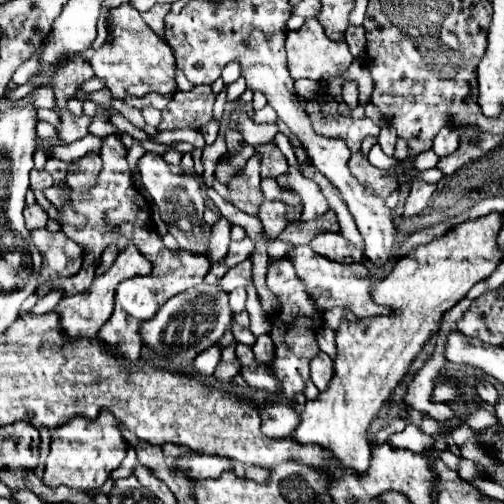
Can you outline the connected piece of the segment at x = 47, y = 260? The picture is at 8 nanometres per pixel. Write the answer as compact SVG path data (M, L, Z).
M34 230L32 242L42 254L42 280L56 276L72 276L82 266L82 246L70 240L64 232Z

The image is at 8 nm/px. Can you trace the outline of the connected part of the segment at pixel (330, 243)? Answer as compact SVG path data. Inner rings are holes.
M322 232L322 234L318 234L318 236L314 236L310 240L310 248L314 252L320 252L326 258L332 258L332 260L338 260L338 262L346 262L346 264L362 262L362 258L364 258L362 250L350 246L342 232L336 232L336 234Z

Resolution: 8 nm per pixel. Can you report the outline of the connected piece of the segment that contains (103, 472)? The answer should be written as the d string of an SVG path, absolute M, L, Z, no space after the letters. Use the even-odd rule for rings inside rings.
M102 414L92 421L81 416L75 417L55 429L52 429L50 454L42 478L42 482L50 488L64 484L84 492L96 490L106 482L108 474L116 470L126 456L126 442L116 426L116 420L108 414Z

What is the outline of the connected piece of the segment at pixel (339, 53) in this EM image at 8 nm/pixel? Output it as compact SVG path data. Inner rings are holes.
M315 18L306 19L300 30L286 34L286 54L288 54L288 72L294 80L296 78L320 80L324 74L336 76L336 74L346 72L354 60L346 42L330 40L322 25ZM326 56L330 56L330 58L326 58Z

